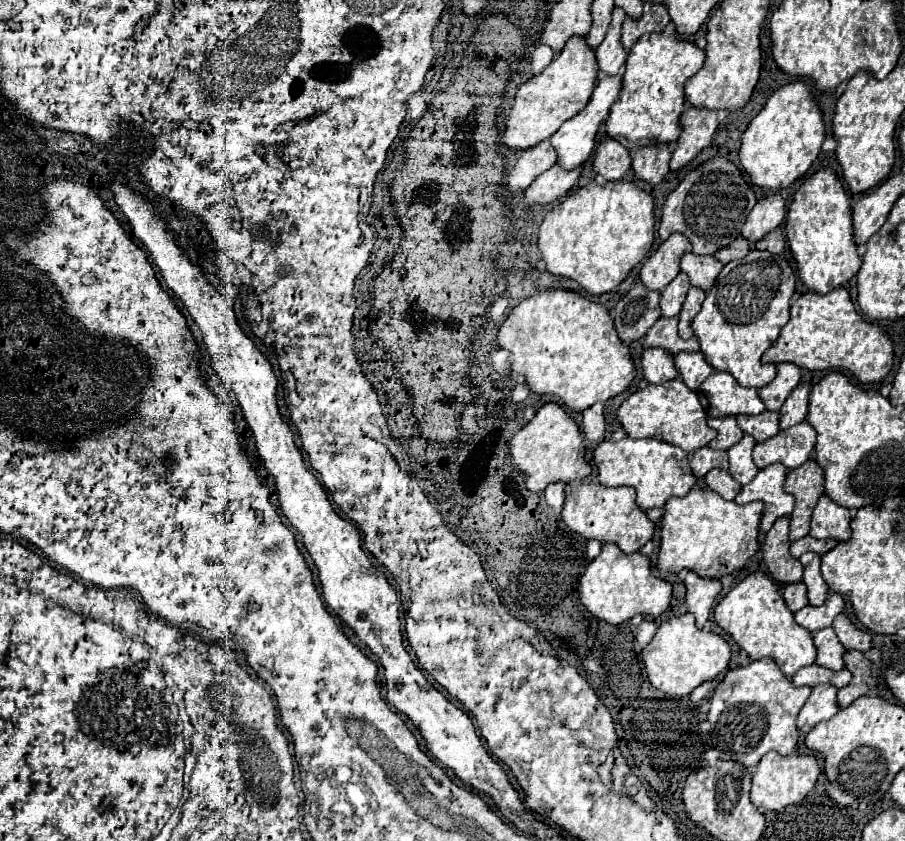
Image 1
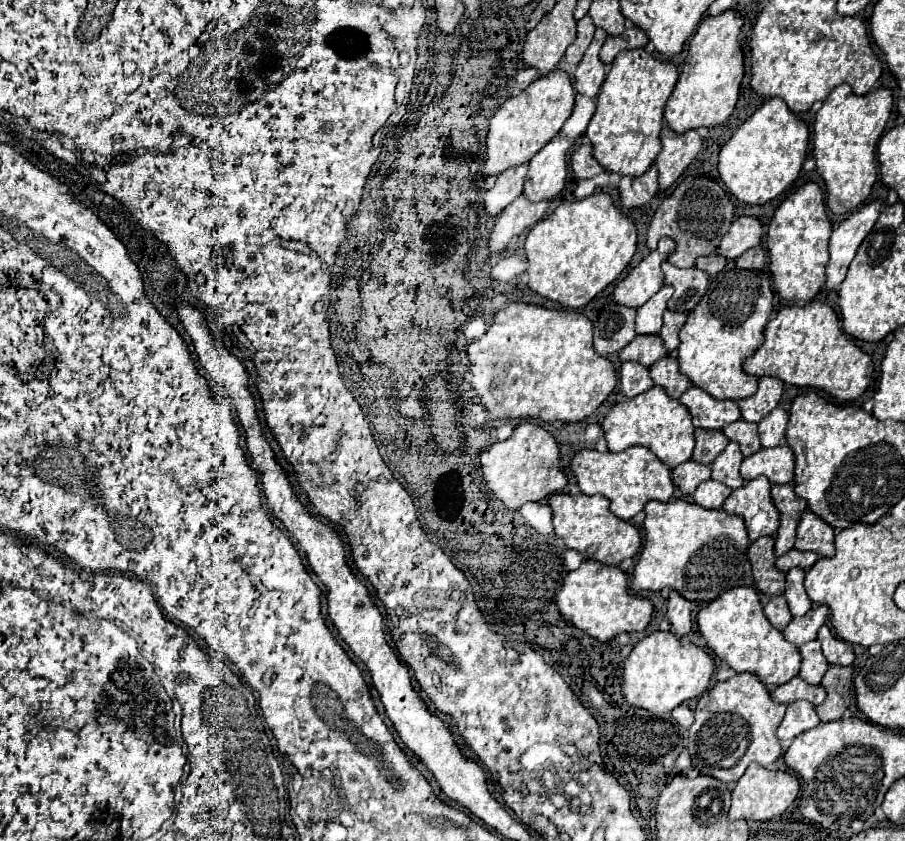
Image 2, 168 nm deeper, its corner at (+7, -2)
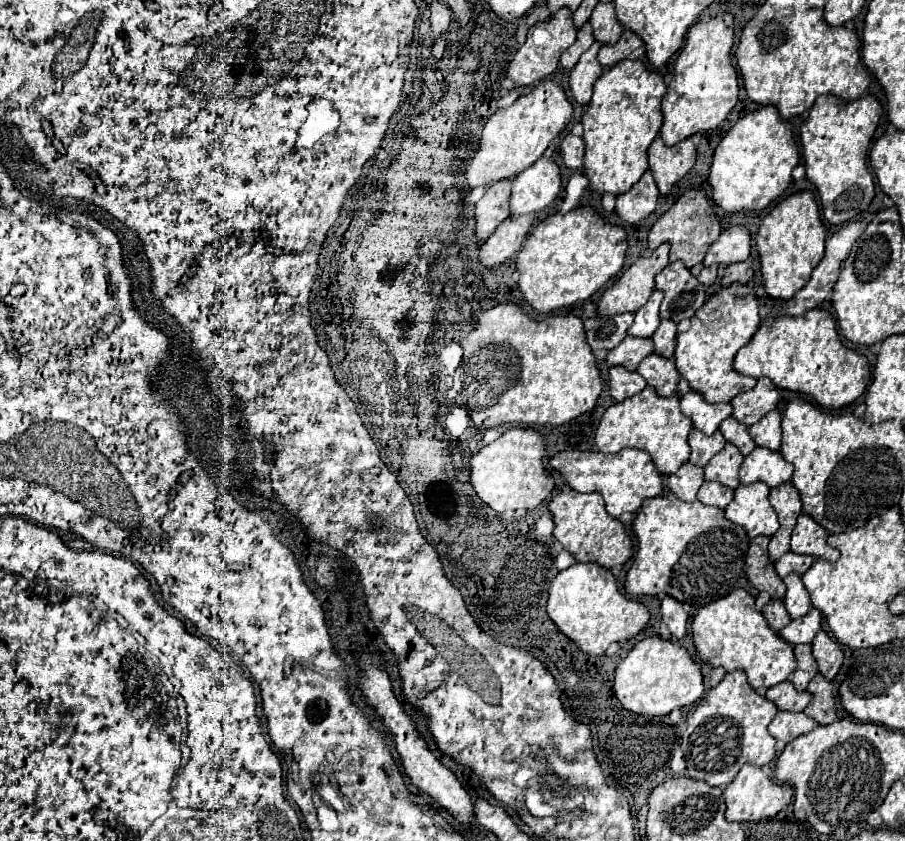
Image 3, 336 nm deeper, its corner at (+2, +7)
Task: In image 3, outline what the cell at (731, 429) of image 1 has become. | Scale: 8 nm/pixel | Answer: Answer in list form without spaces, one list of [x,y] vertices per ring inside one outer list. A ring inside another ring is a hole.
[[[692,429],[690,437],[688,437],[688,443],[690,443],[690,449],[692,449],[692,455],[690,455],[688,461],[704,467],[724,447],[726,439],[722,437],[720,431],[716,431],[714,435],[704,435],[702,431]]]

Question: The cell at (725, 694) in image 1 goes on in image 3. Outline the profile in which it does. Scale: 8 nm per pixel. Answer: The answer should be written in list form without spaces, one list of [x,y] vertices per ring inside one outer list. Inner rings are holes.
[[[742,669],[726,673],[726,677],[716,687],[712,687],[694,705],[694,709],[690,709],[690,715],[686,713],[686,729],[682,733],[680,747],[686,757],[688,775],[694,779],[702,779],[708,785],[716,785],[724,789],[738,775],[744,763],[752,763],[756,767],[764,767],[766,763],[770,763],[776,757],[776,749],[774,749],[776,739],[768,733],[768,725],[776,713],[778,713],[778,707],[754,691],[754,687],[748,683],[746,673]]]

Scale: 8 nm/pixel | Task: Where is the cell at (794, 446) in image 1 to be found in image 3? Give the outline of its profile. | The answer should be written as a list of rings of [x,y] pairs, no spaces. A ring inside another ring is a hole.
[[[756,447],[744,457],[740,467],[740,483],[748,485],[754,481],[764,481],[768,487],[776,487],[792,479],[792,463],[786,463],[780,451],[770,451],[766,447]]]

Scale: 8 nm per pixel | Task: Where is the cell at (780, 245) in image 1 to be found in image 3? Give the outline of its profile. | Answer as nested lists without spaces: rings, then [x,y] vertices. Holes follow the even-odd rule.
[[[748,257],[746,261],[740,261],[740,263],[734,263],[734,265],[728,265],[724,269],[724,275],[722,275],[722,285],[728,285],[728,283],[734,283],[734,281],[752,281],[752,275],[754,275],[754,257]]]

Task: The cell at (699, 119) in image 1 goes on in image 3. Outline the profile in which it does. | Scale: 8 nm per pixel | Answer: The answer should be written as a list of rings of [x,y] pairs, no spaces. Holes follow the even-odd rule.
[[[656,137],[648,149],[650,169],[654,173],[660,193],[668,193],[676,181],[680,181],[696,161],[696,145],[692,139],[684,139],[676,145],[666,145],[662,137]]]

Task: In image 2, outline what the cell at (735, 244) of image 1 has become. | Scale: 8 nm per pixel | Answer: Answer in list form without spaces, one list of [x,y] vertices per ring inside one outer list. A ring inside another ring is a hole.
[[[711,254],[711,256],[701,256],[697,258],[697,262],[693,264],[693,268],[699,268],[703,272],[707,272],[709,276],[715,276],[717,272],[721,272],[725,268],[727,260],[723,256],[717,256],[717,254]]]

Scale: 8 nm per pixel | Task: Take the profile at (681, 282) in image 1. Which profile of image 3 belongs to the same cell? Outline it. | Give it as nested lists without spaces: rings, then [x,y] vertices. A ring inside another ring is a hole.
[[[654,291],[650,301],[636,311],[636,317],[634,317],[634,323],[632,327],[628,329],[628,335],[634,335],[634,337],[650,337],[658,325],[660,325],[660,303],[662,303],[664,295],[660,291]]]

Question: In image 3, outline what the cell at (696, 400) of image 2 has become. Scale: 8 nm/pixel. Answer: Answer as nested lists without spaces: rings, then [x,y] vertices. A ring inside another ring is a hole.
[[[686,391],[682,395],[682,413],[686,413],[694,427],[706,435],[712,435],[718,425],[732,415],[732,411],[730,403],[708,403],[700,393]]]

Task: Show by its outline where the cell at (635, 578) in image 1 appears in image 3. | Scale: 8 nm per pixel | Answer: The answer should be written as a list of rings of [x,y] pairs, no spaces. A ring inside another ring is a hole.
[[[574,563],[560,571],[550,585],[546,611],[558,629],[588,655],[604,655],[610,643],[638,635],[650,619],[648,607],[622,595],[612,571],[596,563]]]

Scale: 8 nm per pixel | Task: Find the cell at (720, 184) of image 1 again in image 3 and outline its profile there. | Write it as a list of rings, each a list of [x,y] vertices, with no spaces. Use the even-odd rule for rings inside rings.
[[[688,189],[676,203],[654,223],[648,235],[648,247],[656,249],[664,241],[670,243],[670,261],[682,259],[686,267],[694,267],[700,263],[708,251],[708,247],[720,237],[720,221],[714,213],[716,205],[706,195],[706,189]]]

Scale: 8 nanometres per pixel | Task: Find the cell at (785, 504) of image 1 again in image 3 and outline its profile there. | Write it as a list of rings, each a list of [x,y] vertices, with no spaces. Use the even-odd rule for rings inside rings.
[[[762,481],[752,485],[738,485],[734,499],[724,509],[726,517],[742,525],[748,537],[774,535],[778,531],[778,517],[768,501],[768,487]]]

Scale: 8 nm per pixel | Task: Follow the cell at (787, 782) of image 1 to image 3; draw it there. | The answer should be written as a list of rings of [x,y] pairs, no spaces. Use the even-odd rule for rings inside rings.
[[[744,765],[736,775],[736,779],[724,791],[726,819],[742,823],[742,821],[760,821],[766,817],[774,817],[792,801],[792,797],[794,797],[794,789],[788,783],[778,783],[756,765]]]

